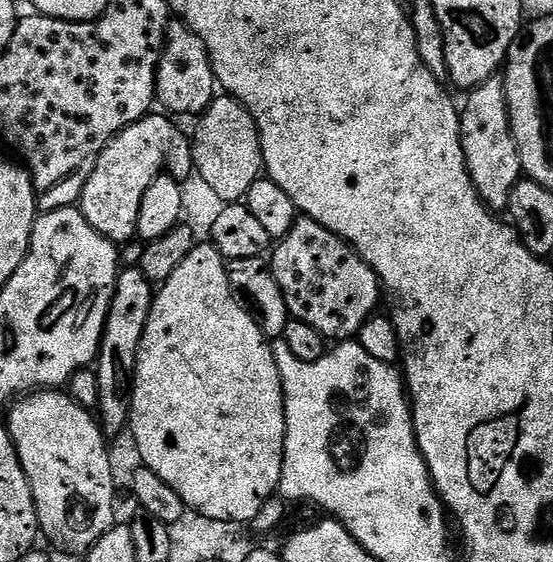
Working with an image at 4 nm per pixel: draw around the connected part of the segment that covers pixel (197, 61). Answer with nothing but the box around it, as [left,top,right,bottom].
[154,19,216,115]

